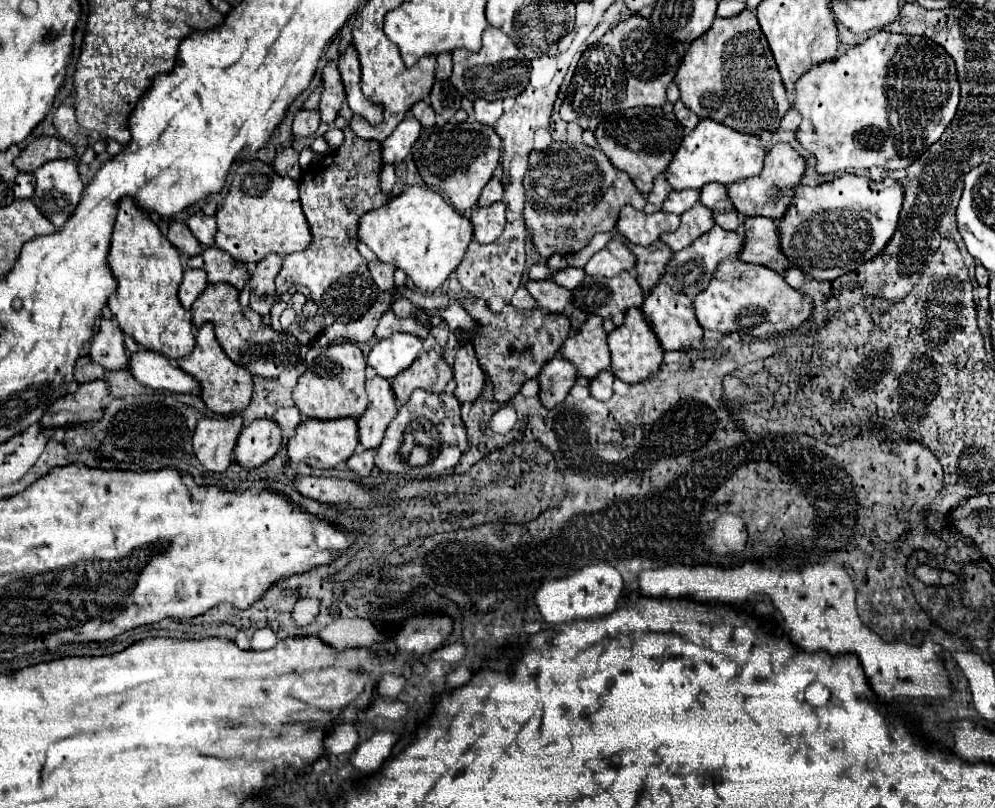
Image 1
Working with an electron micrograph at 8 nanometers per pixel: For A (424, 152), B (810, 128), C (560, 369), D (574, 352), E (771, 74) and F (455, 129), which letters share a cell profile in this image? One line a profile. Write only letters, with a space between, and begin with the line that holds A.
A F
B
C
D
E

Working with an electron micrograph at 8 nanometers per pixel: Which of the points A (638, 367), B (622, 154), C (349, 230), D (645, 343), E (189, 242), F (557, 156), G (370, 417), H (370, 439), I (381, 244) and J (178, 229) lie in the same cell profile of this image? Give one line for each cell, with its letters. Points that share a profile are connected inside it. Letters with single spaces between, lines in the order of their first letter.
A D
B
C
E J
F
G H
I

